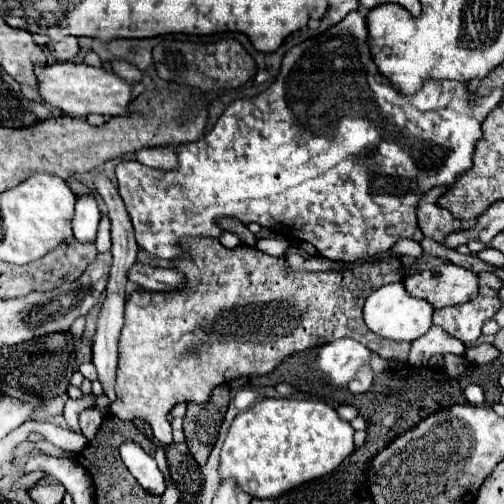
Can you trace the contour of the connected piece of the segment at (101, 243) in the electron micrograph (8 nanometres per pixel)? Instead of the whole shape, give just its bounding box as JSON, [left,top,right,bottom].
[96,216,111,253]

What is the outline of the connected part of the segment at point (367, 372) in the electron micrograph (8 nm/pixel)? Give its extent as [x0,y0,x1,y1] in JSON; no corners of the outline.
[348,366,373,394]

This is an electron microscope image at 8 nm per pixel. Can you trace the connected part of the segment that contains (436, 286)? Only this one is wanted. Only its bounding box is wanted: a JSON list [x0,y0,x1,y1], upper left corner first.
[403,264,479,308]

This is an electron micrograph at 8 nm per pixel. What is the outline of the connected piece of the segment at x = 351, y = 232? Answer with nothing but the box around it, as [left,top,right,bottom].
[117,10,503,262]

